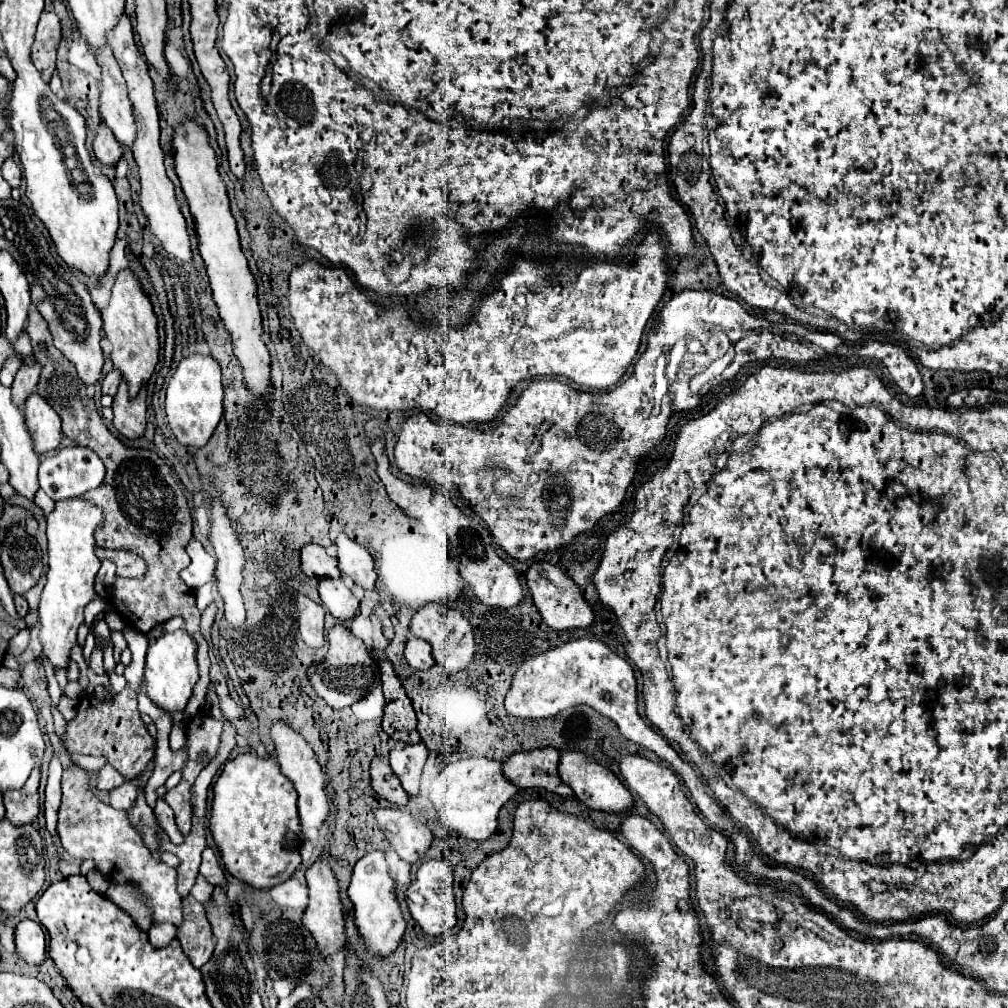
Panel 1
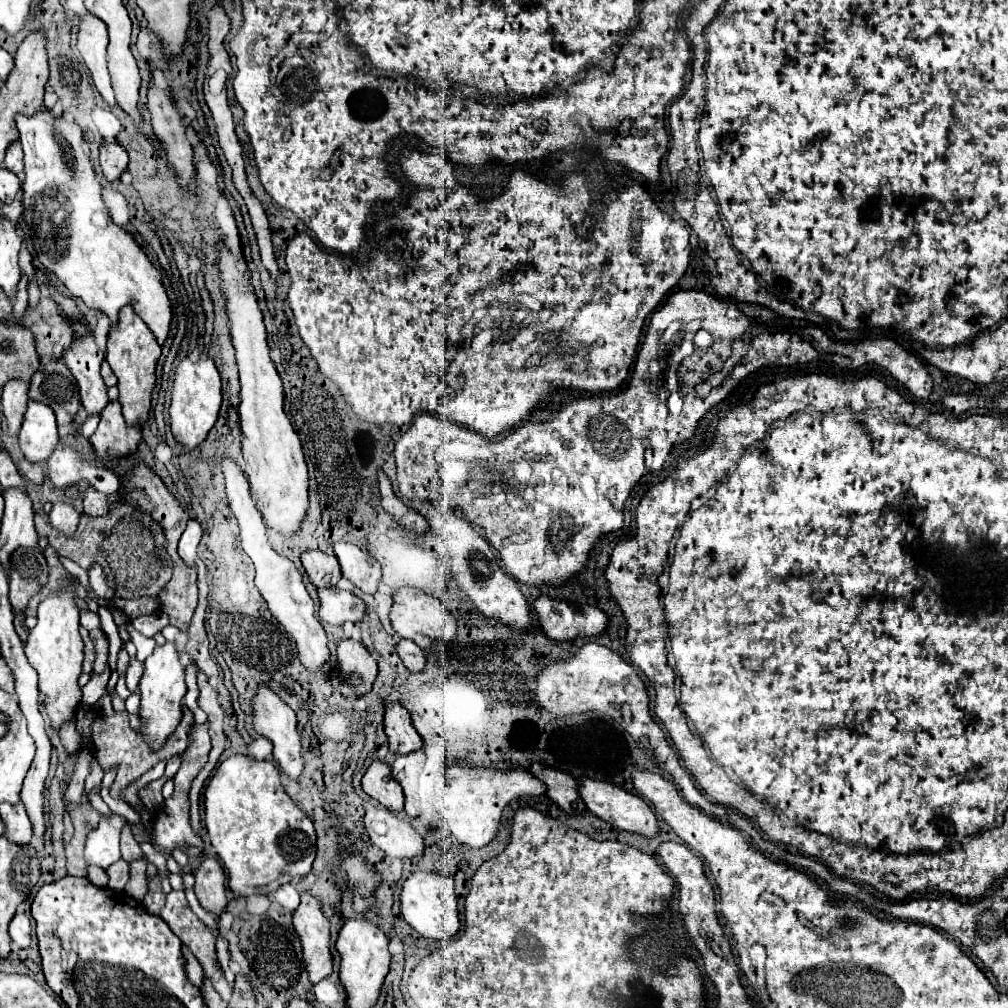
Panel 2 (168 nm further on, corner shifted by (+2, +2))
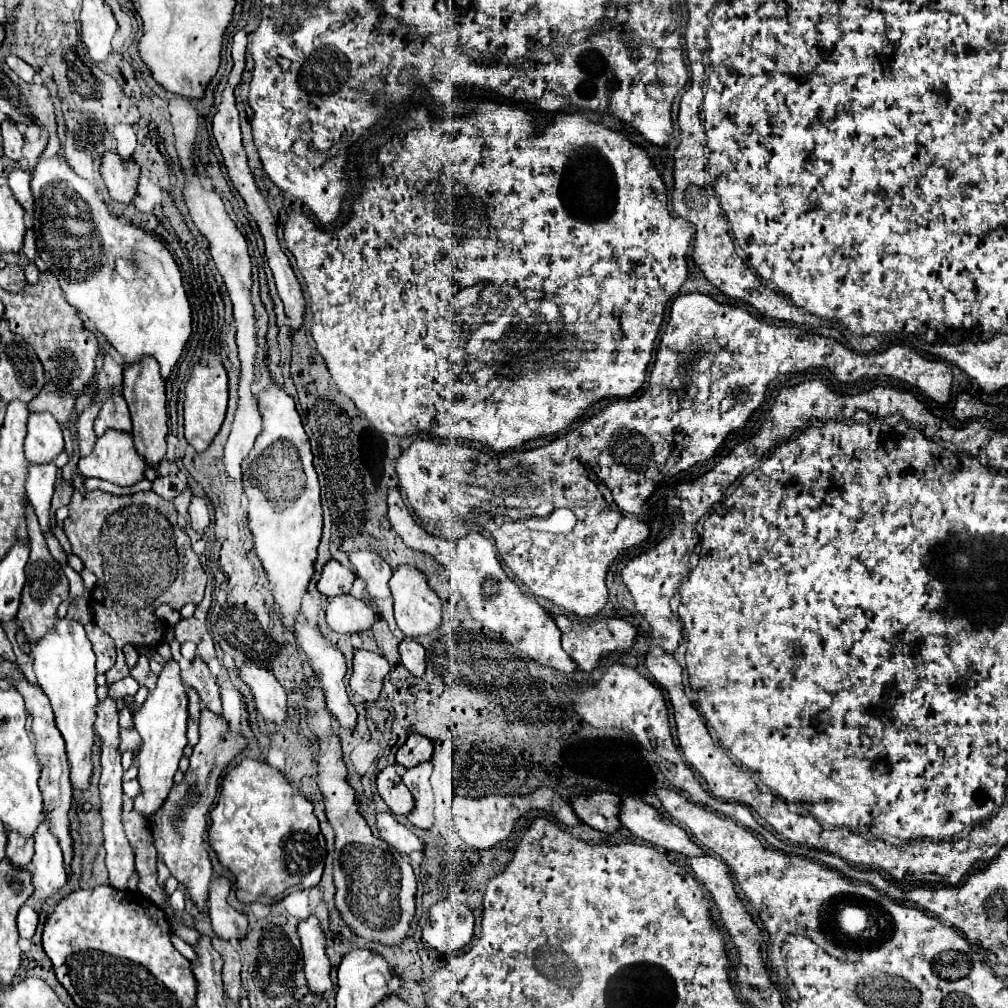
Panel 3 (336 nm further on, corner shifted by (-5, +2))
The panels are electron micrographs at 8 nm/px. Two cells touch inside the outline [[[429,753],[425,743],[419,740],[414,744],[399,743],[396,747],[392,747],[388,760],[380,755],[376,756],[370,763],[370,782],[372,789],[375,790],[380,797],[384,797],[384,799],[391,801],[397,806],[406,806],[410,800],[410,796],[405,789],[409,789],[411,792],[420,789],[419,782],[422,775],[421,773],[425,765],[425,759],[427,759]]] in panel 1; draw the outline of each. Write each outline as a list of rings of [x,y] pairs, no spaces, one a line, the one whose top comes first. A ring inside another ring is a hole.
[[[421,740],[414,744],[399,743],[391,748],[388,758],[391,770],[399,777],[404,789],[411,792],[420,789],[421,773],[429,753]]]
[[[378,755],[371,760],[371,787],[380,795],[396,804],[397,806],[406,806],[410,800],[408,792],[403,788],[401,780],[391,770],[389,760]]]

